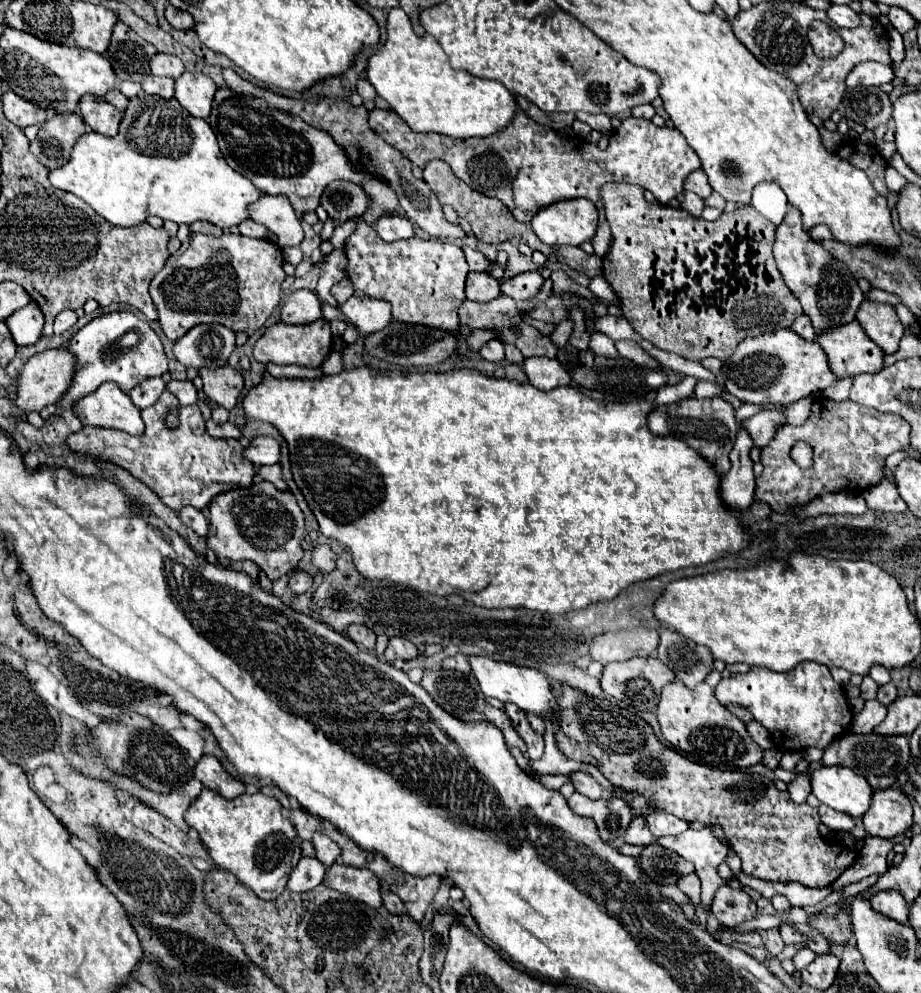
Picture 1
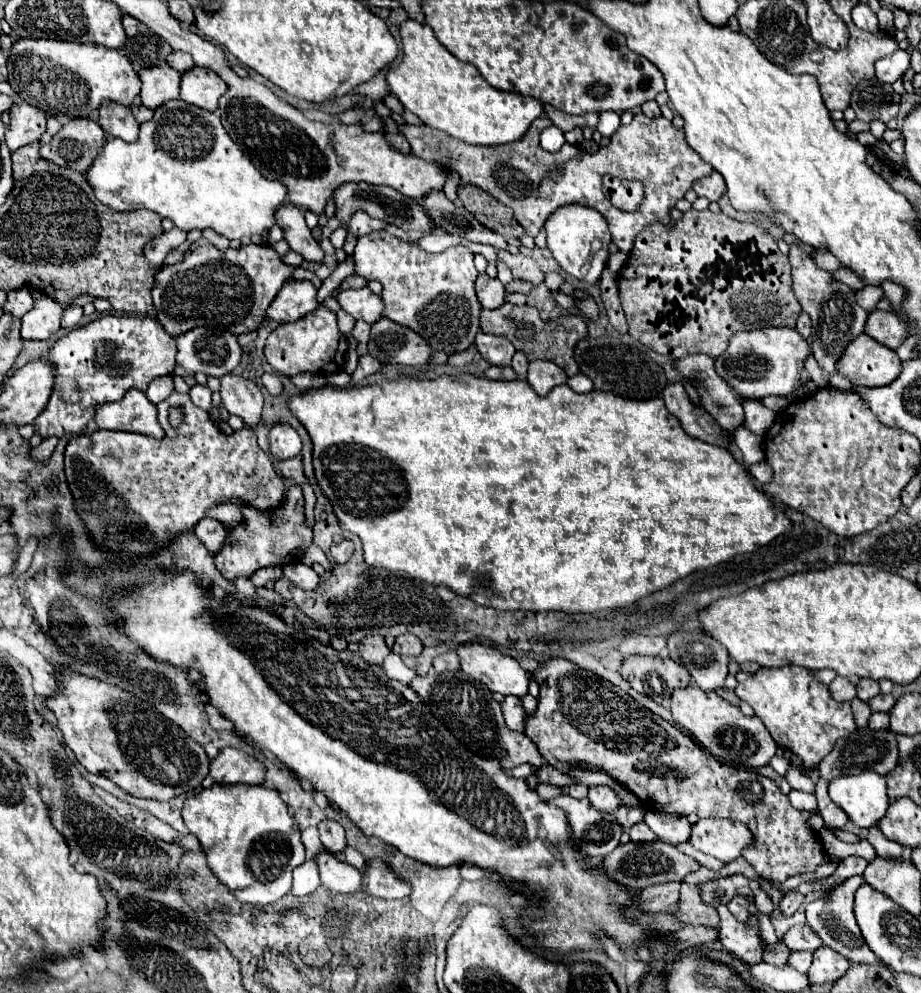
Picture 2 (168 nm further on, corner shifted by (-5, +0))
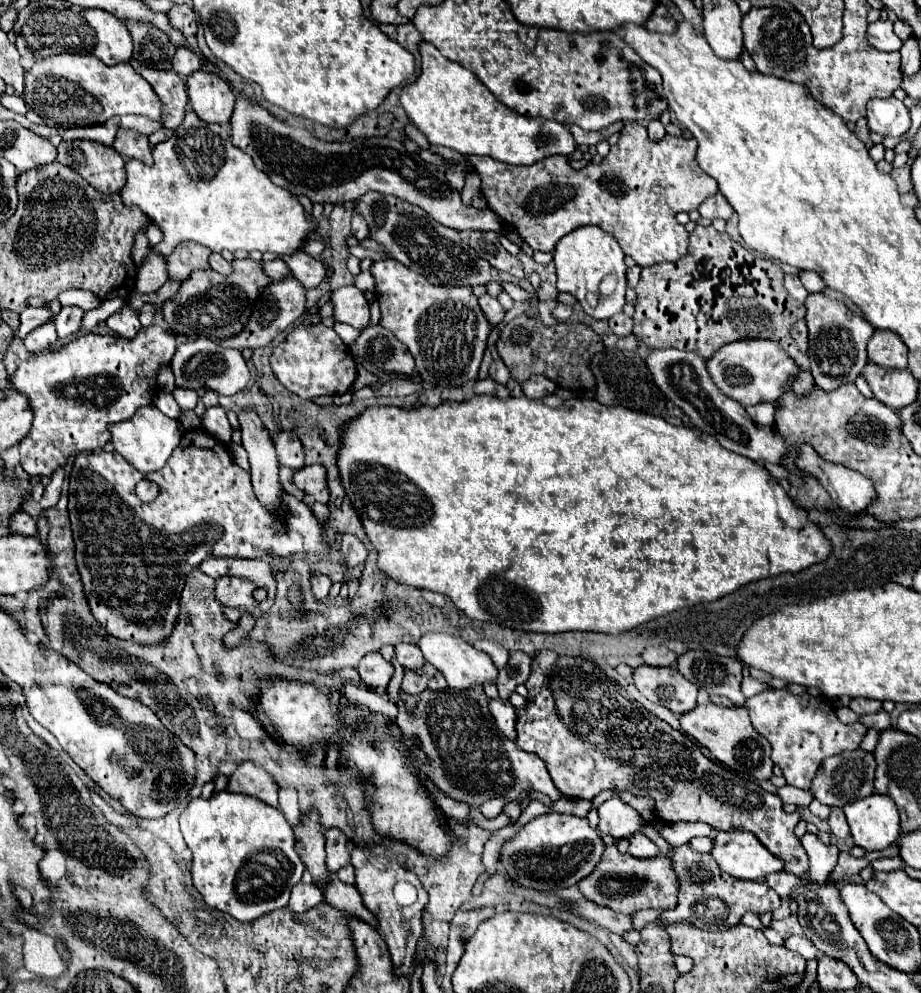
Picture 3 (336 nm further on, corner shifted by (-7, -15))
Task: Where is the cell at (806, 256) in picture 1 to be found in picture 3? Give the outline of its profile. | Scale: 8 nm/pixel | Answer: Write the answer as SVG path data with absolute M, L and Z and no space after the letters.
M810 293L806 299L806 309L806 323L810 329L808 357L814 381L824 391L832 391L842 383L854 381L868 363L866 343L874 335L874 327L862 315L850 311L844 303L830 299L822 293Z

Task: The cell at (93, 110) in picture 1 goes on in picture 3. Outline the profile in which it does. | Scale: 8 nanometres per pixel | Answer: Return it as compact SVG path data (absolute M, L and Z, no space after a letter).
M120 129L114 141L114 149L126 157L126 159L140 159L142 163L152 165L152 147L148 143L148 137L136 131L128 131L128 129Z

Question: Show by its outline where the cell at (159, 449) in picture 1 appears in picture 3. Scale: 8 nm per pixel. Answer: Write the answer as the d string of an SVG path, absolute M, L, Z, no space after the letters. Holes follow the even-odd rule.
M200 431L186 433L168 463L160 471L152 471L148 475L136 471L116 451L94 451L90 455L80 453L70 473L68 511L76 543L76 565L94 619L100 621L100 627L116 639L146 645L166 643L168 635L172 635L172 627L176 627L184 579L206 557L266 559L270 555L290 557L294 553L308 553L316 557L328 555L330 545L324 541L324 527L318 523L312 509L292 495L284 495L284 501L288 505L288 531L284 535L276 535L270 527L272 515L260 505L252 491L250 473L232 461L224 443ZM140 479L148 479L158 485L160 493L154 501L142 503L136 497L136 485Z

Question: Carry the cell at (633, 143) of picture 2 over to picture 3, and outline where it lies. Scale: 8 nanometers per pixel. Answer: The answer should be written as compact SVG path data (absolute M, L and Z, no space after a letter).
M628 123L604 161L590 163L580 171L570 169L568 159L562 155L520 167L476 155L468 161L482 179L480 189L488 207L512 225L534 251L552 253L556 243L570 231L596 225L610 233L640 267L650 267L686 255L690 235L676 221L676 213L694 211L704 199L718 193L718 183L696 163L696 147L694 137L684 139L682 135L666 135L654 143L648 139L644 125Z

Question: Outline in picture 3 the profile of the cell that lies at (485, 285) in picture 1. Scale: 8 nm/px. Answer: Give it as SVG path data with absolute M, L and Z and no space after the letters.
M484 293L480 299L478 299L478 303L480 303L480 307L482 307L482 311L484 311L484 315L486 315L486 319L490 321L490 325L498 325L500 321L502 321L502 317L504 317L504 309L502 309L502 305L498 303L498 299L496 297L492 297L492 295L488 295L488 293Z

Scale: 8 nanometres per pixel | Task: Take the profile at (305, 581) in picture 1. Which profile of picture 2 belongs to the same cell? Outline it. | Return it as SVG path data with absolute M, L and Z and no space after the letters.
M298 562L298 564L288 564L282 568L284 570L284 576L298 588L302 590L314 590L320 582L320 576L306 564Z

